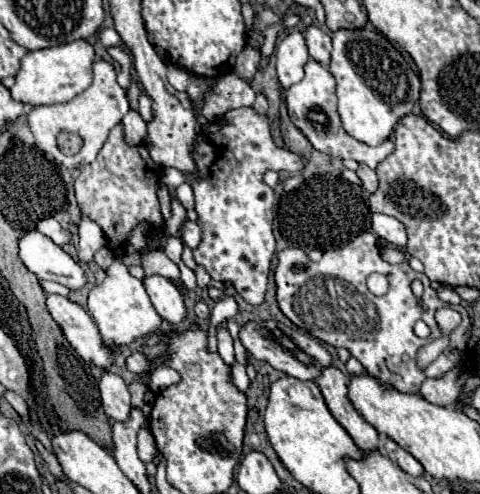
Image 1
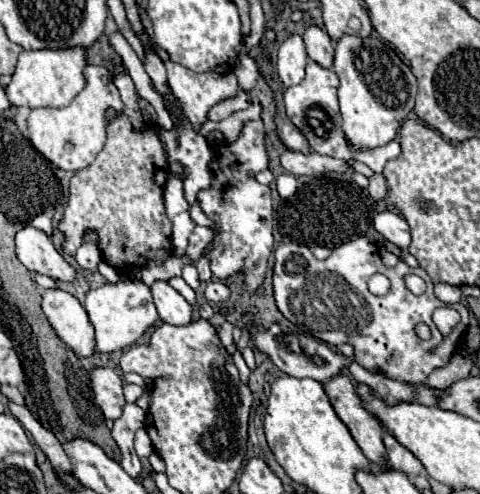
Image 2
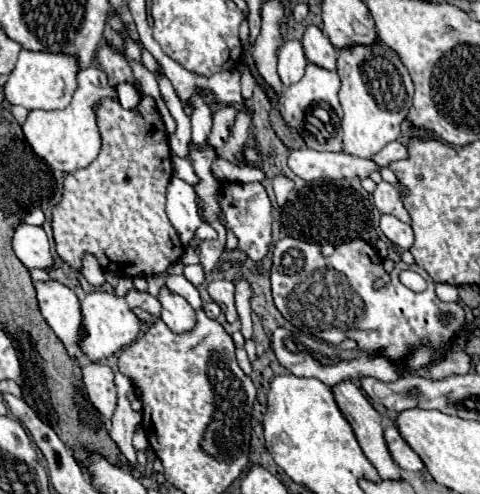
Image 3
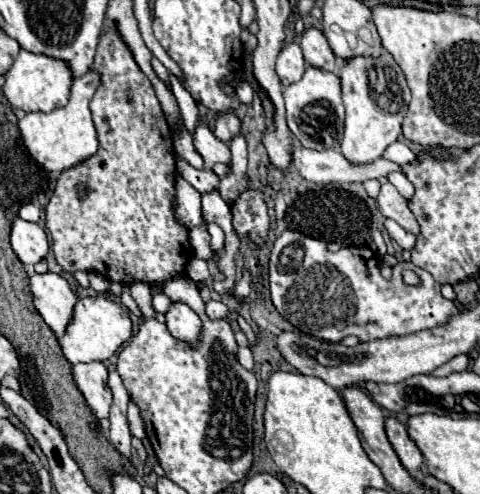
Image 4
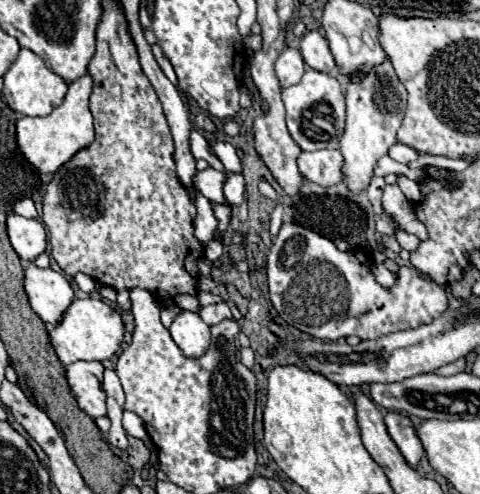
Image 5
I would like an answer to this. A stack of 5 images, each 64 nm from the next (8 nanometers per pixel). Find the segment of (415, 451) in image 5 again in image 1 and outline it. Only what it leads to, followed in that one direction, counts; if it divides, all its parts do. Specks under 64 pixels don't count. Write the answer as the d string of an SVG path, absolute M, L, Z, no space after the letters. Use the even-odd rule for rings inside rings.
M388 438L388 440L384 442L384 450L386 450L388 458L390 458L392 462L396 462L406 474L410 474L410 476L422 476L422 472L424 472L422 464L420 464L412 454L408 454L404 448L400 448L394 440Z

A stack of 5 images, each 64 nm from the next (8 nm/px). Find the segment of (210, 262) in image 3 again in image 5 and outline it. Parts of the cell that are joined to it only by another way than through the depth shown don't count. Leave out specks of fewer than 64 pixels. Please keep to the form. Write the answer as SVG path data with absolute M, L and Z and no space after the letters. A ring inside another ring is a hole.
M200 192L196 198L196 208L198 208L198 216L194 220L194 236L200 242L200 246L206 246L214 238L218 220L212 216L212 202L204 198Z

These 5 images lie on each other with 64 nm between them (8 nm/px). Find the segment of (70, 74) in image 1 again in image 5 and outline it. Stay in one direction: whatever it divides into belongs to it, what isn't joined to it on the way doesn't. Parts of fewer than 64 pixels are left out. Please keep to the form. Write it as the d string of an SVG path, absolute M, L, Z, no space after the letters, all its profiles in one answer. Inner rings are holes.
M20 50L16 62L8 68L8 72L4 74L4 88L2 94L8 102L8 106L14 112L20 112L24 116L46 116L50 114L56 106L60 106L64 102L64 96L68 92L68 82L54 74L46 62L36 56L32 50Z

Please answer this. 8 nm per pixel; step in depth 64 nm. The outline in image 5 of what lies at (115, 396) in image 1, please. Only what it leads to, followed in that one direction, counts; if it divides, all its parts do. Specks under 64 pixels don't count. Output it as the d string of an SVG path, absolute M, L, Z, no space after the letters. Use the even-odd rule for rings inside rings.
M74 362L66 366L68 384L78 398L78 406L92 418L106 416L106 392L102 390L100 376L104 374L102 362Z

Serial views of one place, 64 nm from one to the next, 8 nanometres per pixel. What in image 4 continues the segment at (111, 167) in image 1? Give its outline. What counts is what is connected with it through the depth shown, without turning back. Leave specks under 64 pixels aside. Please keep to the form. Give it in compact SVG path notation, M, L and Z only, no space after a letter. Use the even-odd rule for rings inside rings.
M110 28L100 36L92 70L102 76L100 88L90 100L100 148L84 164L64 170L58 178L56 190L46 206L46 226L54 240L52 250L58 264L72 274L84 270L98 272L120 284L132 284L136 280L144 280L146 284L162 284L168 278L184 274L184 268L194 254L192 246L188 244L188 230L174 220L170 204L176 178L170 128L148 76L136 68L132 54L128 48L124 48L120 36L116 36L116 28Z

